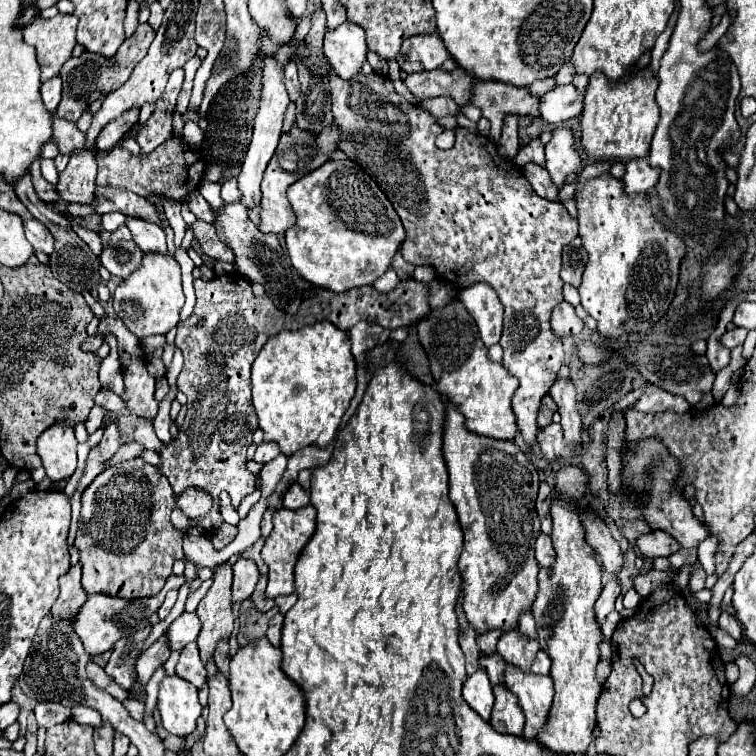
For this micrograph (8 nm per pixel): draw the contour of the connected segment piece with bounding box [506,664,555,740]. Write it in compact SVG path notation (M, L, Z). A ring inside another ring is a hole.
M506 666L506 688L518 698L518 704L526 716L526 728L524 728L524 738L526 740L536 740L540 728L544 728L548 720L548 710L552 708L554 697L554 687L552 678L549 675L522 674L514 666Z

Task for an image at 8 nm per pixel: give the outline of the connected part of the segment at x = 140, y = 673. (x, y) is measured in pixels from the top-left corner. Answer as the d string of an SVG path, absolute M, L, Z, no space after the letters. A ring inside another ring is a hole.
M162 636L162 638L158 638L158 640L138 658L138 662L136 662L138 682L140 682L142 686L146 686L148 680L150 680L150 676L154 674L154 670L156 670L160 664L164 664L164 662L168 660L168 656L170 656L170 648L168 648L168 644L166 644L166 638Z

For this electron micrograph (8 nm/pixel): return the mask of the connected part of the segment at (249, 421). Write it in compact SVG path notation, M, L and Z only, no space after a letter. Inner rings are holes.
M240 274L216 276L210 282L194 280L194 288L194 312L186 322L178 326L176 334L176 346L184 352L184 368L178 376L178 388L188 398L188 412L176 438L172 438L168 444L162 444L162 450L158 450L160 464L156 468L170 480L174 492L182 492L188 486L198 486L210 492L212 498L220 498L220 492L228 492L232 506L238 508L242 498L256 490L258 482L258 478L246 468L246 450L252 444L254 430L258 428L256 412L250 400L250 366L270 336L284 328L298 328L298 322L294 324L294 316L282 316L282 312L274 308L274 302L268 296L254 296L252 286ZM200 318L204 318L204 326L198 326Z

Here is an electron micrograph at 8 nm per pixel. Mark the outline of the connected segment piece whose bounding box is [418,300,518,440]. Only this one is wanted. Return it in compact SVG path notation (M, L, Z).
M456 300L456 304L444 310L432 308L418 324L418 338L430 358L436 390L464 414L466 428L494 440L514 440L518 428L512 412L512 396L518 380L510 376L502 364L488 358L488 348L482 344L474 318L462 302Z

